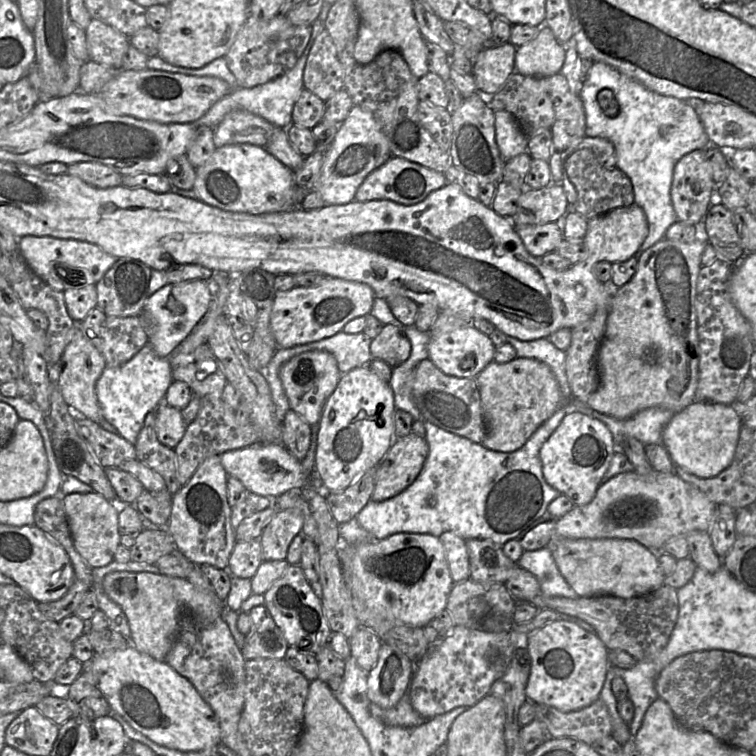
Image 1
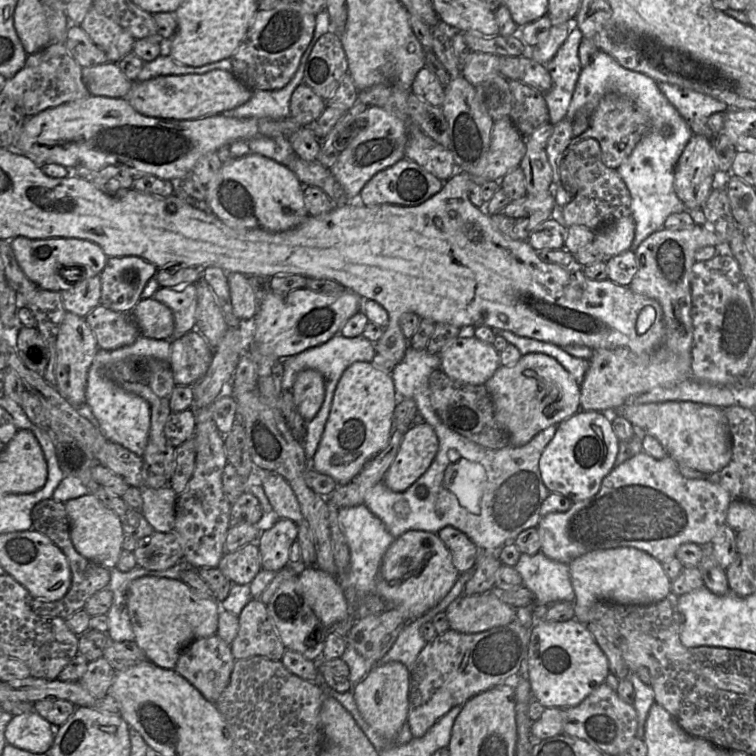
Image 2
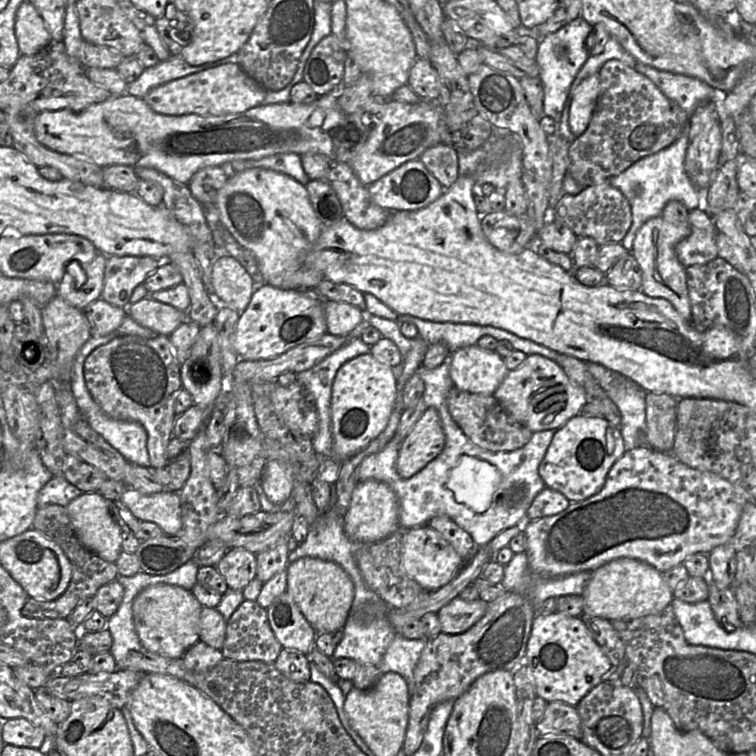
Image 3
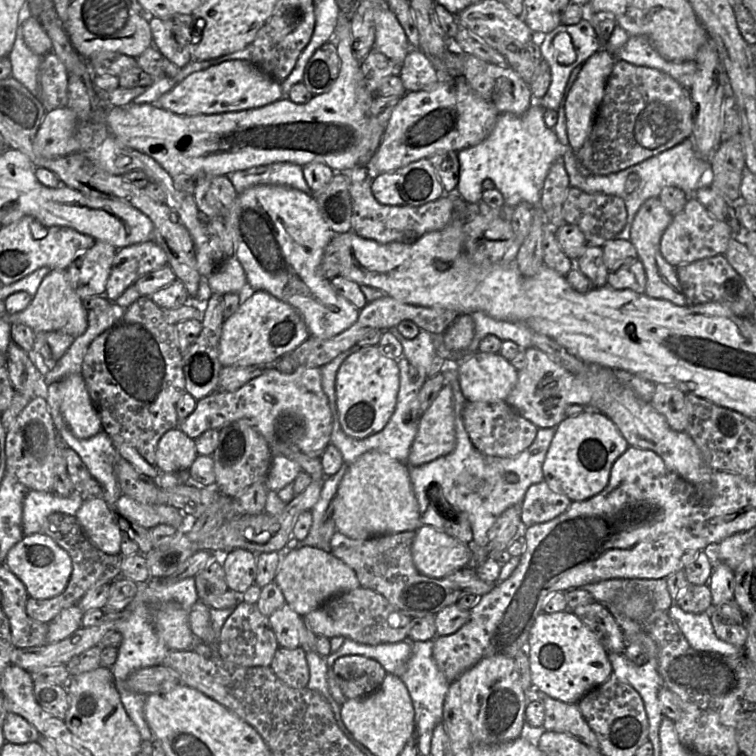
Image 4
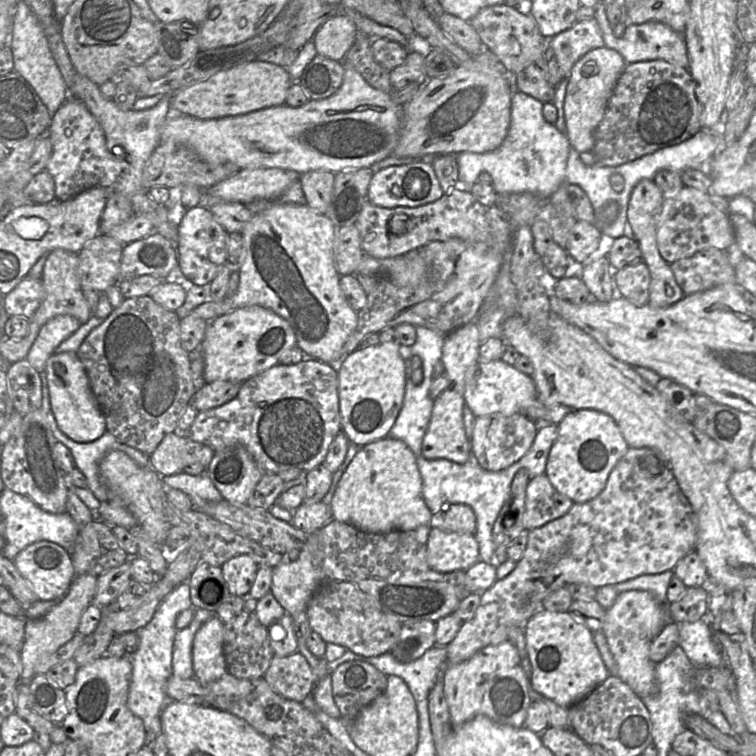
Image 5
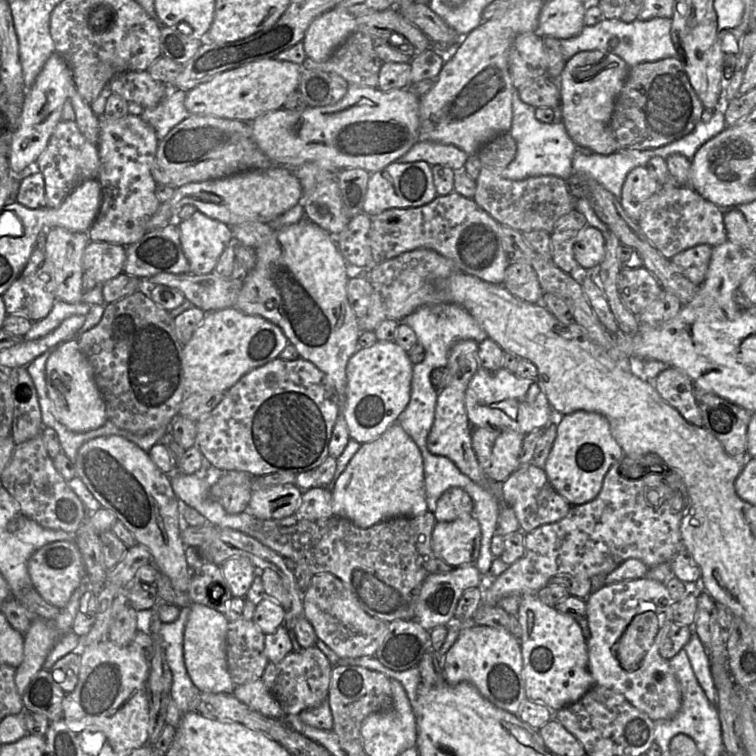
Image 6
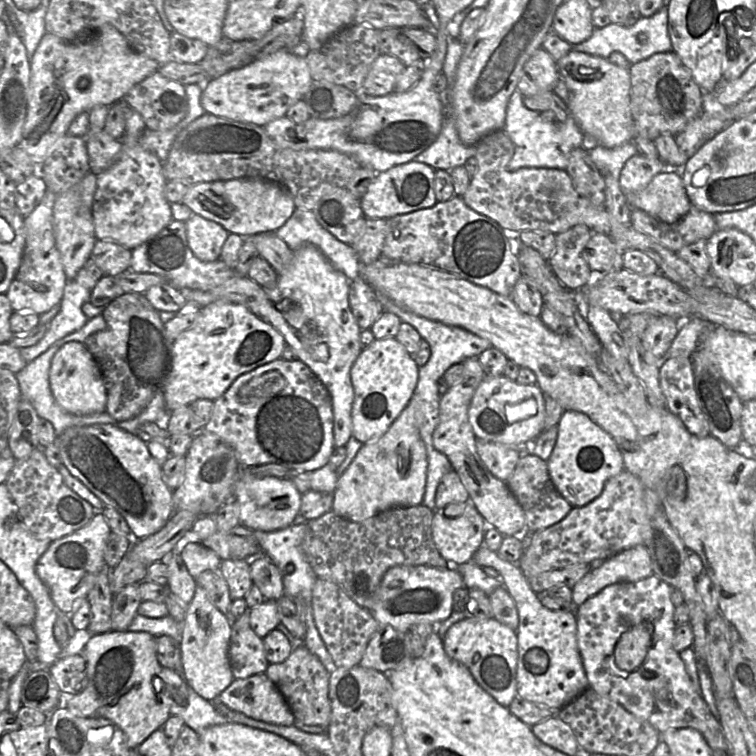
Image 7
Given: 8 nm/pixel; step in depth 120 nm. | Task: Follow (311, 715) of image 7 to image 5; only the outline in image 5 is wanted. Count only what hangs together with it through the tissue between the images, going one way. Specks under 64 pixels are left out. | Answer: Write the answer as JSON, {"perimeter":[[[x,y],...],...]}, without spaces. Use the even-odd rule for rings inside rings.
{"perimeter":[[[298,651],[288,656],[273,656],[263,677],[276,693],[300,703],[319,681],[307,659]]]}

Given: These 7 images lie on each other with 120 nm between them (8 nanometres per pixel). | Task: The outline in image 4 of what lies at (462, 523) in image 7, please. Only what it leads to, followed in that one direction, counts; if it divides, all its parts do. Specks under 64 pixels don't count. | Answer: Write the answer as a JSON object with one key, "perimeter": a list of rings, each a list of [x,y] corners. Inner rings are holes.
{"perimeter":[[[429,525],[416,531],[412,545],[413,562],[417,570],[432,578],[443,578],[467,567],[472,546]]]}

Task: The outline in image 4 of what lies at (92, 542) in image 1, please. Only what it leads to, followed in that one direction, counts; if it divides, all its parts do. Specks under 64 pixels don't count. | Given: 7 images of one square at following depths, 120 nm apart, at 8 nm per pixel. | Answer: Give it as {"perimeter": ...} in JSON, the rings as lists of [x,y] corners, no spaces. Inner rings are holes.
{"perimeter":[[[84,497],[75,517],[94,546],[106,554],[120,554],[120,530],[112,509],[102,497]]]}

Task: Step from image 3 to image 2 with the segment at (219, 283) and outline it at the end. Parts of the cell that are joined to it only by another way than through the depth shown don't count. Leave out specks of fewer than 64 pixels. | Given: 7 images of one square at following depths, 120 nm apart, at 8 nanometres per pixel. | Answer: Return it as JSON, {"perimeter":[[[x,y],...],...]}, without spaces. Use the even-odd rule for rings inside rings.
{"perimeter":[[[227,272],[229,292],[234,314],[240,320],[254,317],[258,304],[247,276],[239,272]]]}

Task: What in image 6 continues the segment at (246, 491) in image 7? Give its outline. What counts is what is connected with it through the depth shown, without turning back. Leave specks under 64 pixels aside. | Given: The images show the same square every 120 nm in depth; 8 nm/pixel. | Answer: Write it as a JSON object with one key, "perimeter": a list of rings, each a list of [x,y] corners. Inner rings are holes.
{"perimeter":[[[296,484],[255,488],[247,511],[262,521],[289,517],[295,513],[302,493]]]}

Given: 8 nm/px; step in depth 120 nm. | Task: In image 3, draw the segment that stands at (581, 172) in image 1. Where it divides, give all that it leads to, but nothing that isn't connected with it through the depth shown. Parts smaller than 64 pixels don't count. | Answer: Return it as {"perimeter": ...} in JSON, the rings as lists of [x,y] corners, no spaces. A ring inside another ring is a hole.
{"perimeter":[[[608,180],[587,186],[576,195],[563,194],[554,206],[554,218],[566,224],[577,237],[593,238],[597,244],[620,243],[631,226],[631,207],[620,190]]]}

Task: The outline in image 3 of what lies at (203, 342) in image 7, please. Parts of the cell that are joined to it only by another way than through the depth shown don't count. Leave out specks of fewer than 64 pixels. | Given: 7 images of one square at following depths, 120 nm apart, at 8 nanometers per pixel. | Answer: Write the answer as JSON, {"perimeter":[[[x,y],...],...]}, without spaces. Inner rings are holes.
{"perimeter":[[[268,284],[255,290],[235,328],[233,346],[239,358],[272,359],[327,333],[323,304],[313,292],[315,290],[284,290]]]}

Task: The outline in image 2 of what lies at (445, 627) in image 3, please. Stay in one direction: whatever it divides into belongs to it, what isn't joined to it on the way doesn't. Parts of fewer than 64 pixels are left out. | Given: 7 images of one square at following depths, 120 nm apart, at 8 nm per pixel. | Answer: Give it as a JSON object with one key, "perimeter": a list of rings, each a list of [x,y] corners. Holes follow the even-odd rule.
{"perimeter":[[[492,593],[461,595],[448,605],[445,613],[450,629],[461,633],[479,633],[517,619],[515,607]]]}

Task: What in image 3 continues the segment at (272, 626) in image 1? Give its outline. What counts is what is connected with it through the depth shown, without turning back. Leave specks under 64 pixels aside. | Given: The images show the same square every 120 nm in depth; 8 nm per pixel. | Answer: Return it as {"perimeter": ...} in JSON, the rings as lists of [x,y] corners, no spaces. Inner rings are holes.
{"perimeter":[[[244,600],[227,620],[226,637],[220,650],[226,659],[274,663],[282,648],[270,627],[267,609],[256,600]]]}

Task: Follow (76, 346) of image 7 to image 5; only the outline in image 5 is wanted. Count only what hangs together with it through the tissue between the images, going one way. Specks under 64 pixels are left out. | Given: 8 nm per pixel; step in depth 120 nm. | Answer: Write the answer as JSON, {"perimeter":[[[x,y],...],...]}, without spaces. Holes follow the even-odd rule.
{"perimeter":[[[67,351],[52,354],[46,362],[46,377],[51,408],[60,430],[75,442],[86,443],[100,438],[107,431],[106,420],[78,353]]]}

